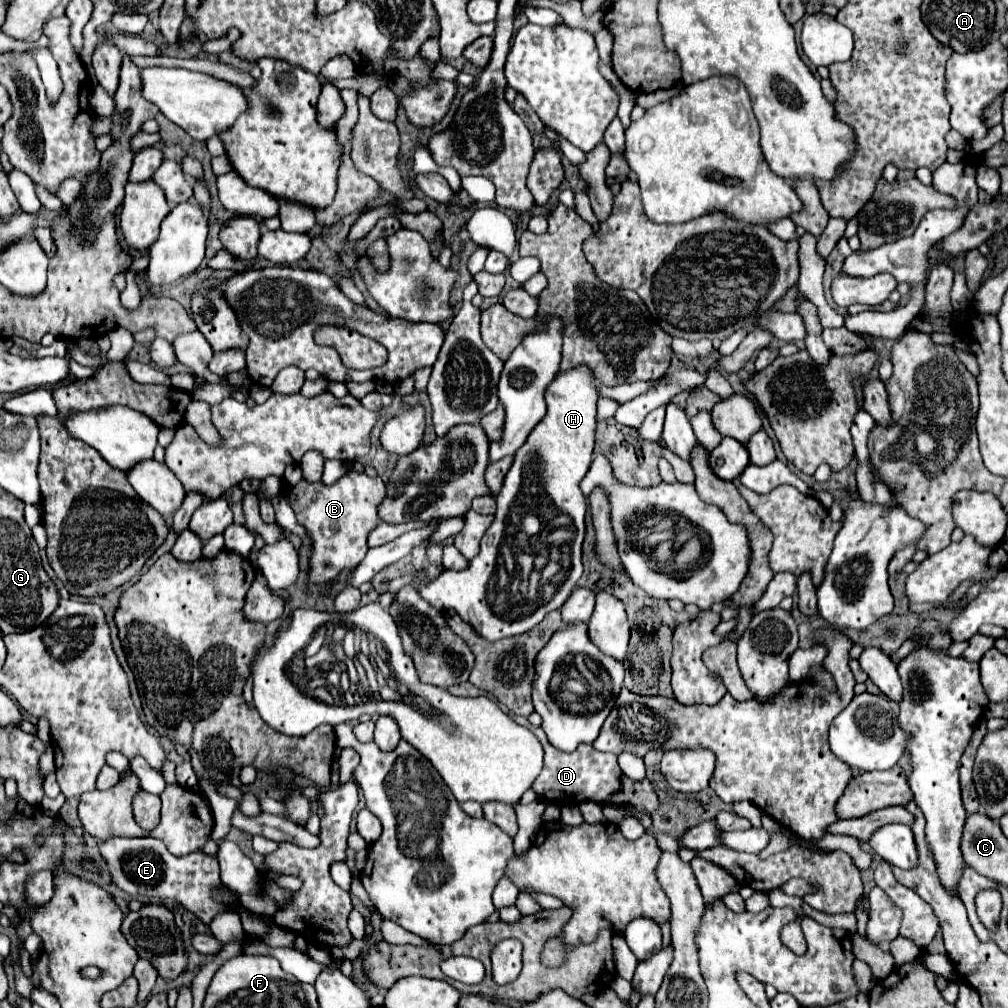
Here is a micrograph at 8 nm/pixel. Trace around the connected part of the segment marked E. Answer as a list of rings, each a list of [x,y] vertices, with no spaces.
[[[112,838],[100,844],[100,854],[106,858],[112,880],[118,888],[122,888],[128,894],[140,894],[140,896],[160,896],[160,898],[176,898],[186,910],[194,912],[204,924],[210,924],[210,920],[220,912],[226,910],[220,902],[212,900],[210,890],[212,886],[220,884],[220,868],[218,860],[204,856],[200,852],[188,854],[188,856],[172,856],[164,844],[156,838]]]

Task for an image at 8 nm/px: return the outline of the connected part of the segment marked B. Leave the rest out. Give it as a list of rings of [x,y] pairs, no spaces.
[[[350,470],[336,484],[324,486],[300,482],[294,488],[286,490],[290,506],[296,512],[296,520],[306,528],[306,534],[312,542],[308,586],[326,586],[334,584],[342,572],[352,574],[356,566],[364,560],[368,552],[368,532],[376,526],[376,504],[384,498],[384,482],[380,476],[366,476],[362,472]]]

